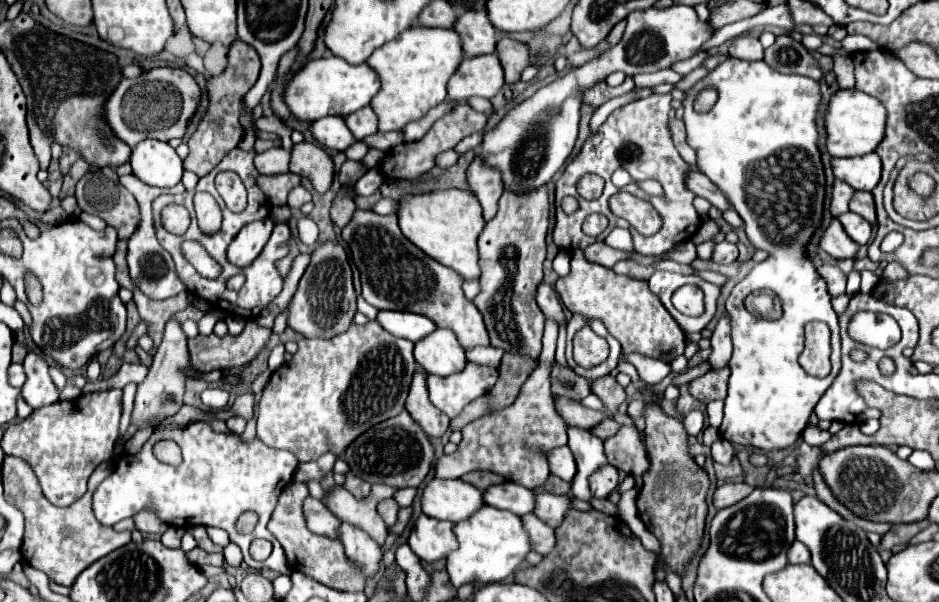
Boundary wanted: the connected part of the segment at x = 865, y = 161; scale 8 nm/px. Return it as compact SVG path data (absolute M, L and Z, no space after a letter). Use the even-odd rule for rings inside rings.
M875 152L857 158L833 158L833 174L855 190L871 192L881 180L881 158Z

